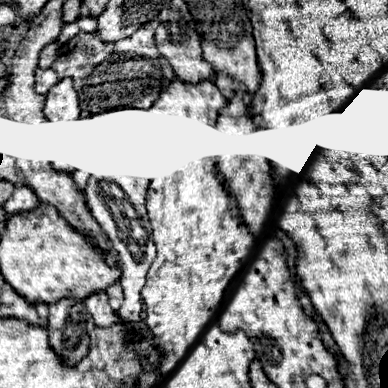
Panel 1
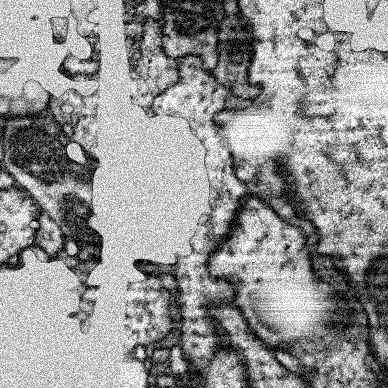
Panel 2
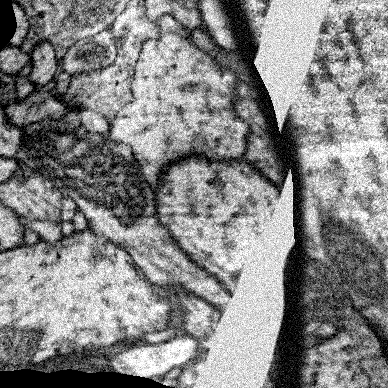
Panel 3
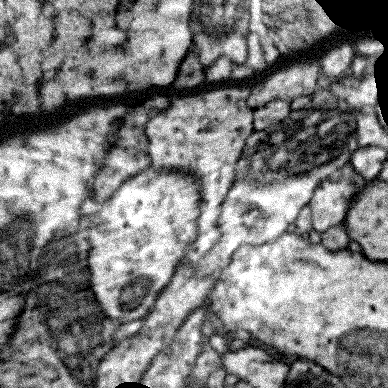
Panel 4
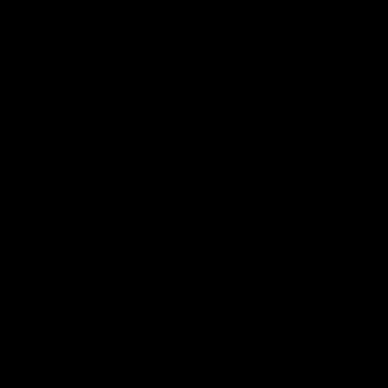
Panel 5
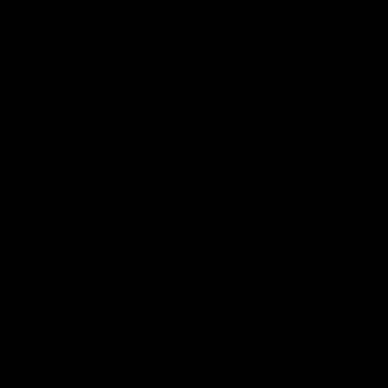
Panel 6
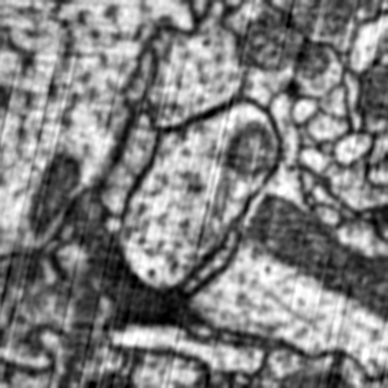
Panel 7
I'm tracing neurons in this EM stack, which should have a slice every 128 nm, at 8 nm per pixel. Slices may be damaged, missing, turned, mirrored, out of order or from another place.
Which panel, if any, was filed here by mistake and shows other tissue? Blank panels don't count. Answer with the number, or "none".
none

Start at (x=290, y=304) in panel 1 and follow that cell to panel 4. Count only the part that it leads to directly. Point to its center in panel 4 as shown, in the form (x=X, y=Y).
(x=136, y=247)

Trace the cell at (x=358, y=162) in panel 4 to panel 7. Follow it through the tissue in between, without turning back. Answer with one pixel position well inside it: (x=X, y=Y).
(x=381, y=175)

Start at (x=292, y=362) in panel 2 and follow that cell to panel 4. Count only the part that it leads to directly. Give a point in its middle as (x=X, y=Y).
(x=128, y=329)

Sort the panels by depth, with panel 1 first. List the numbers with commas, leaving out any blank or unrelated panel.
1, 2, 4, 3, 7

